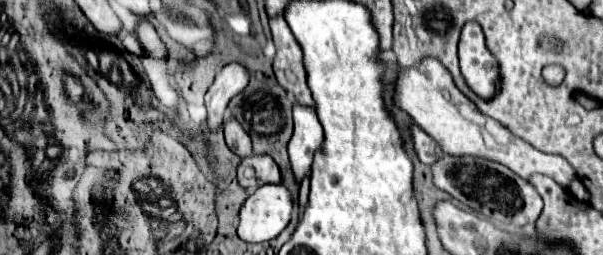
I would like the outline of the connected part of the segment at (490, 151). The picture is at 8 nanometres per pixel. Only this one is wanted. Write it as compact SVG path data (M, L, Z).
M423 59L417 67L403 69L401 77L397 81L395 101L449 155L471 155L471 157L483 157L483 159L491 159L495 163L503 163L505 167L515 171L525 181L529 181L531 175L541 173L541 175L547 175L553 181L557 181L563 189L569 189L571 183L577 179L575 169L567 163L567 159L563 159L561 155L543 153L543 151L535 149L525 139L511 135L511 131L503 129L503 125L495 123L495 119L483 115L475 107L475 103L471 99L467 99L455 87L451 75L437 59Z

